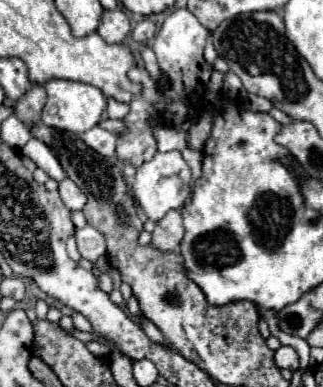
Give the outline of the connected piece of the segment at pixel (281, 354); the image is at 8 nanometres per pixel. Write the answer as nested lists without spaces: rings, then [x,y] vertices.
[[[280,347],[274,351],[274,363],[280,367],[280,369],[290,369],[290,371],[296,371],[300,367],[298,363],[298,353],[292,349],[292,347]]]

